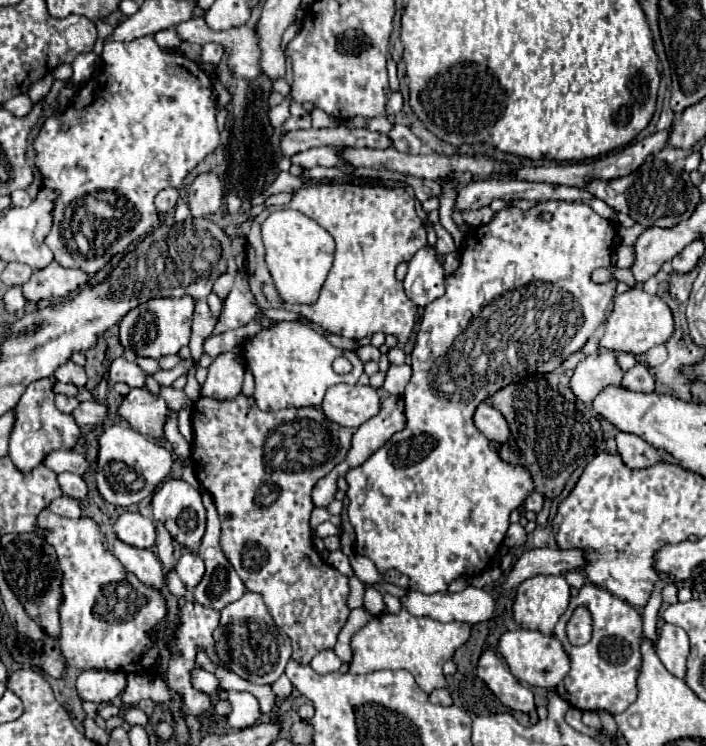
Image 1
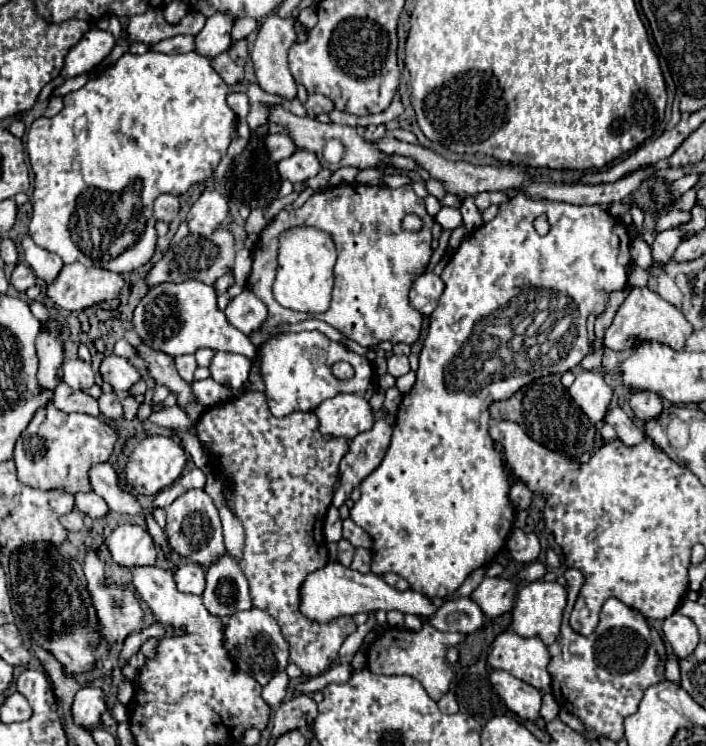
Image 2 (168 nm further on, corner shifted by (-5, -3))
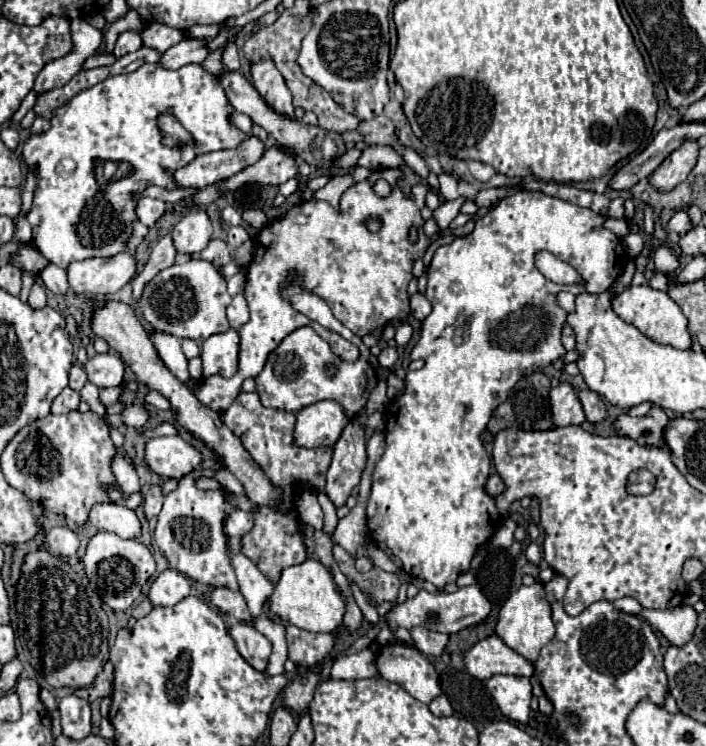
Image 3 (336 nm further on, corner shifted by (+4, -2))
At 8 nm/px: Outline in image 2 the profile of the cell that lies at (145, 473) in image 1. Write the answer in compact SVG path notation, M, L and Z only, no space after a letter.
M164 435L144 437L136 445L134 453L126 463L126 477L128 477L126 487L136 495L156 495L164 487L170 487L180 477L184 467L186 467L186 453L178 441Z

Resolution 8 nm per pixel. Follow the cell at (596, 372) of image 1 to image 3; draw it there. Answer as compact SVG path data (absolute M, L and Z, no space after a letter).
M561 382L551 390L551 414L557 426L581 426L585 412L577 400L577 388L571 382Z

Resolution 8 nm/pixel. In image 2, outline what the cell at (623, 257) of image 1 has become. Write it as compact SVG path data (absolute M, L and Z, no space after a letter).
M636 237L632 243L630 243L630 253L632 253L632 263L636 267L642 267L642 269L648 269L650 263L652 263L652 257L650 257L650 245L642 239L642 237Z

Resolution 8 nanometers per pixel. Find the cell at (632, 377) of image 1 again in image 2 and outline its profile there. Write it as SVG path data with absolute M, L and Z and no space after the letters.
M650 391L632 393L630 405L632 405L634 415L636 415L640 421L654 421L654 419L658 419L658 415L660 415L662 409L664 409L664 407L662 407L662 399L660 399L656 393L650 393Z

